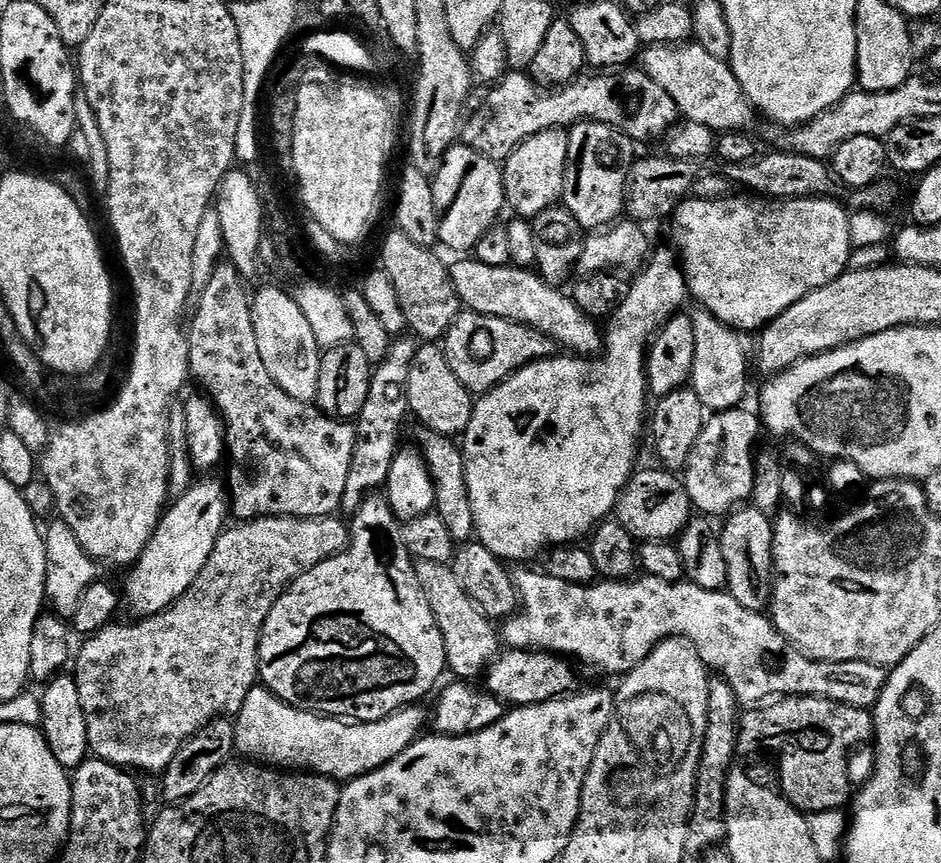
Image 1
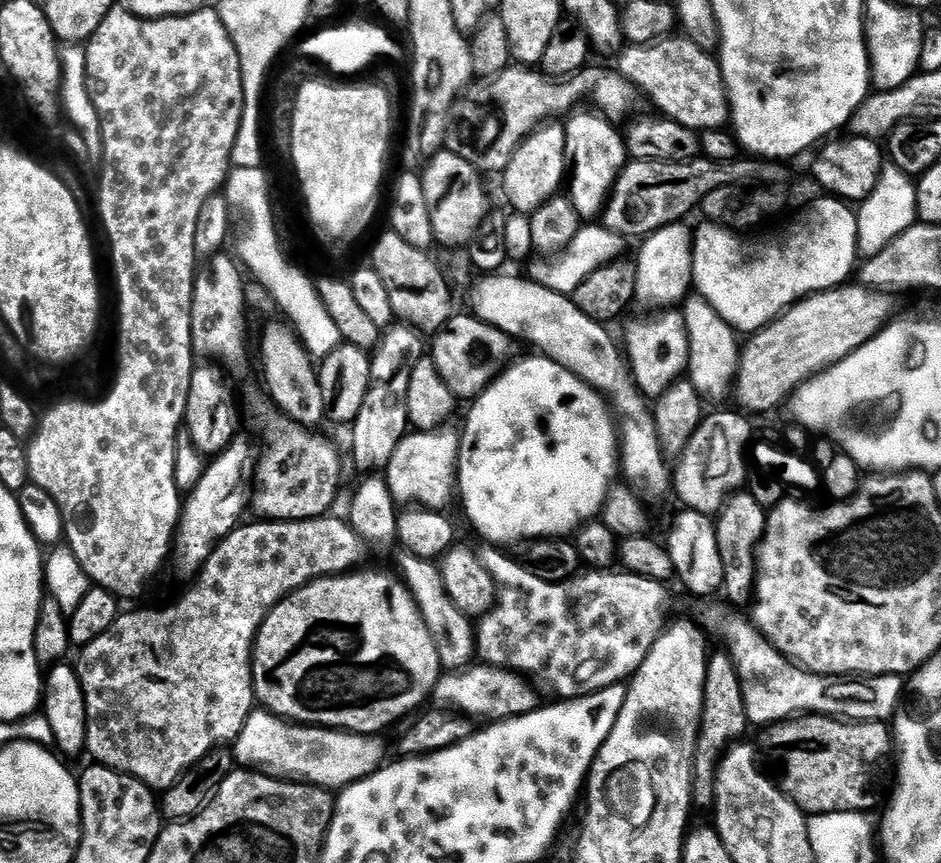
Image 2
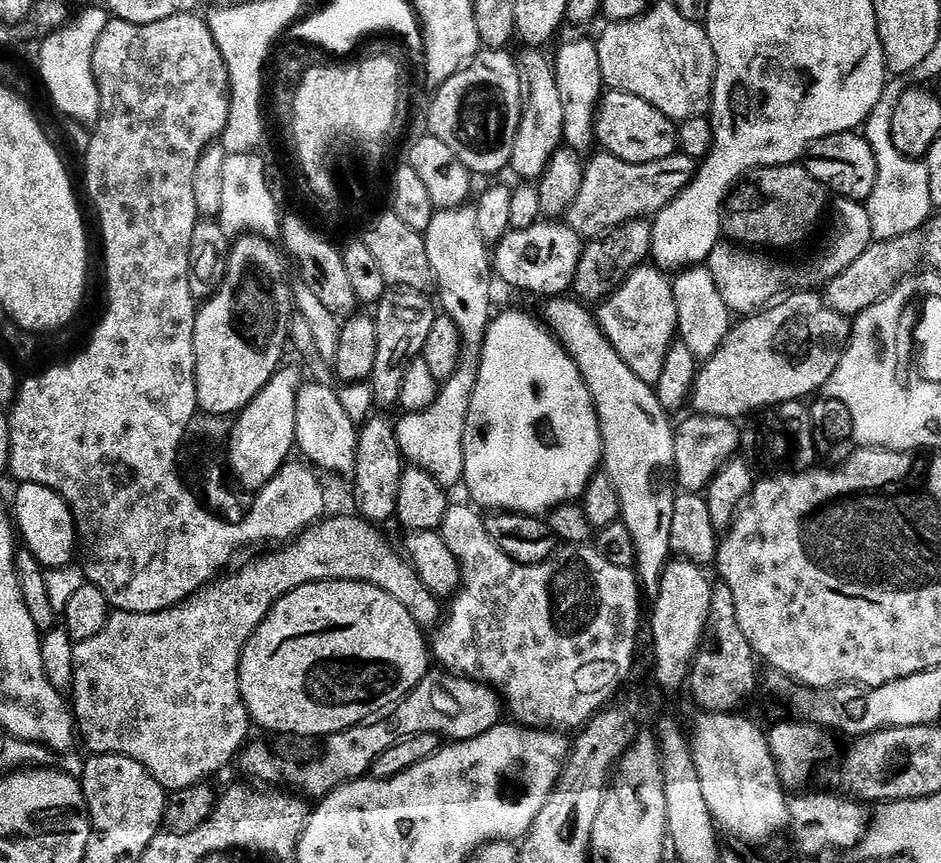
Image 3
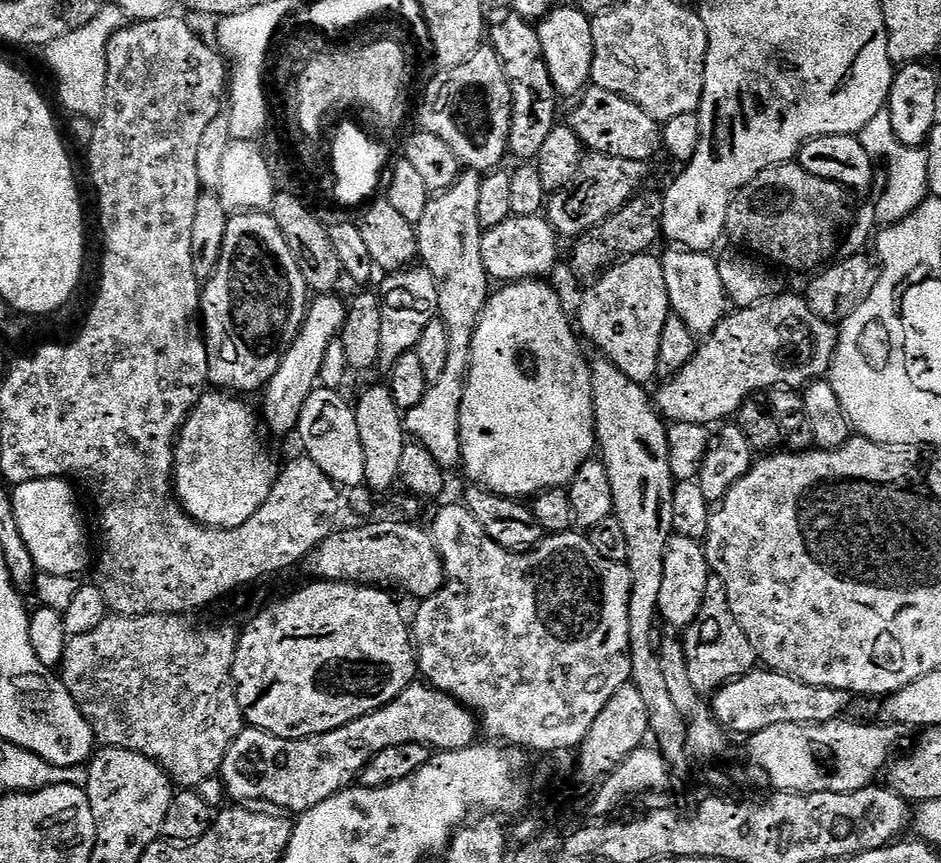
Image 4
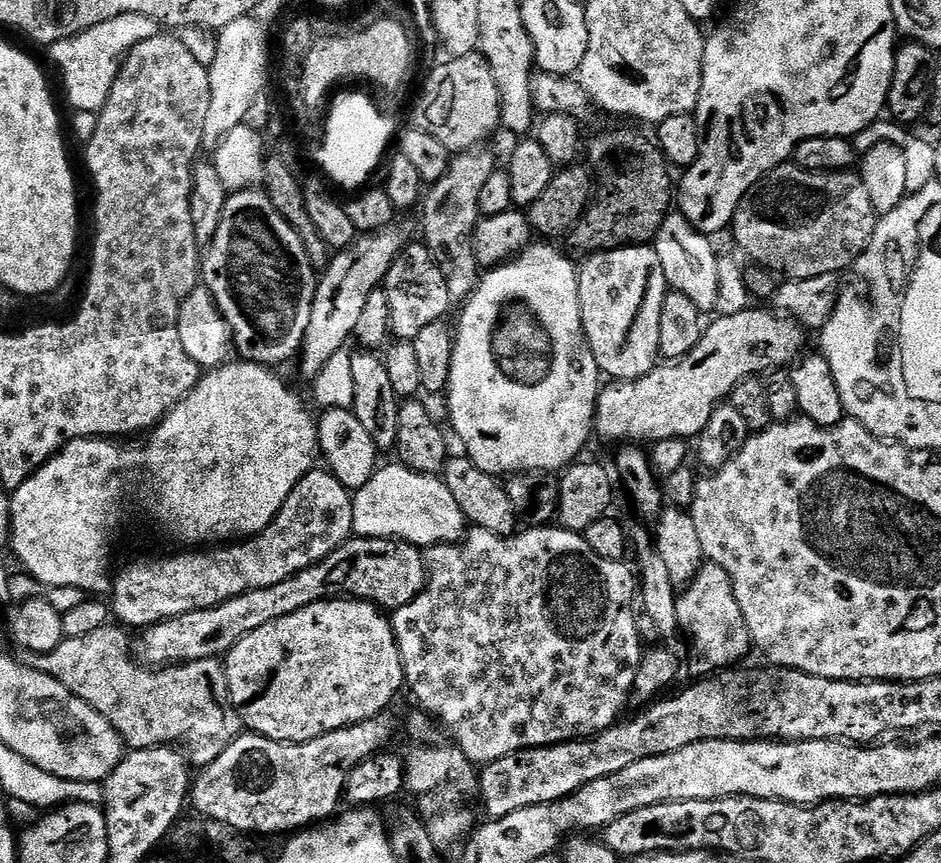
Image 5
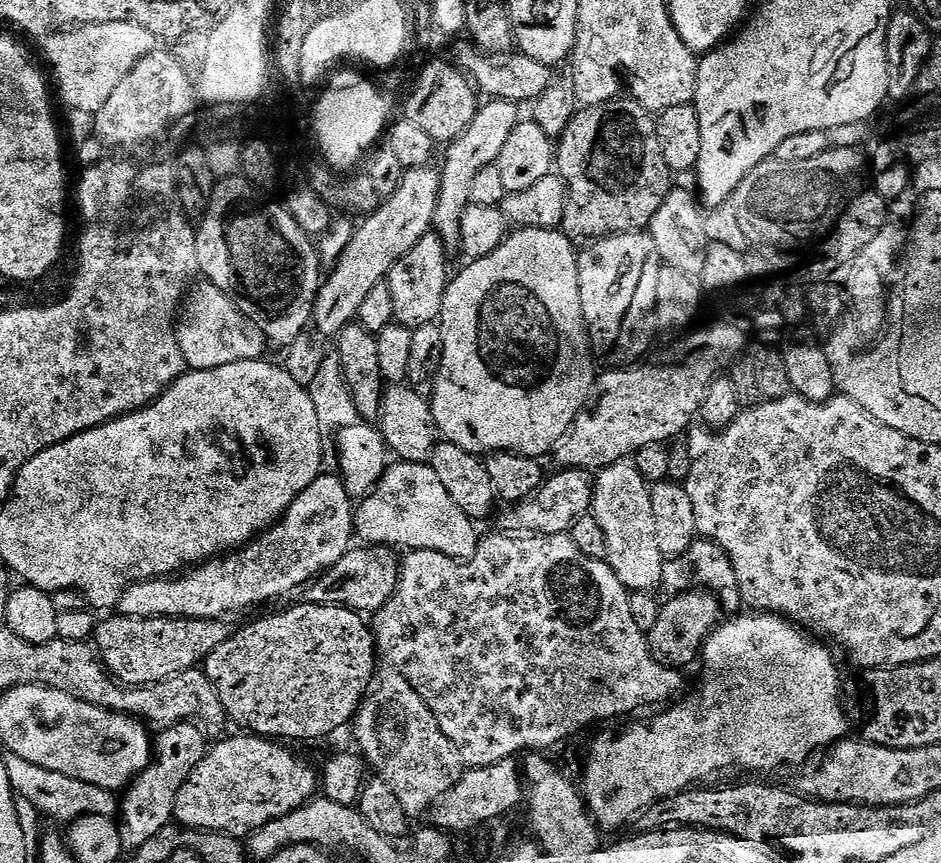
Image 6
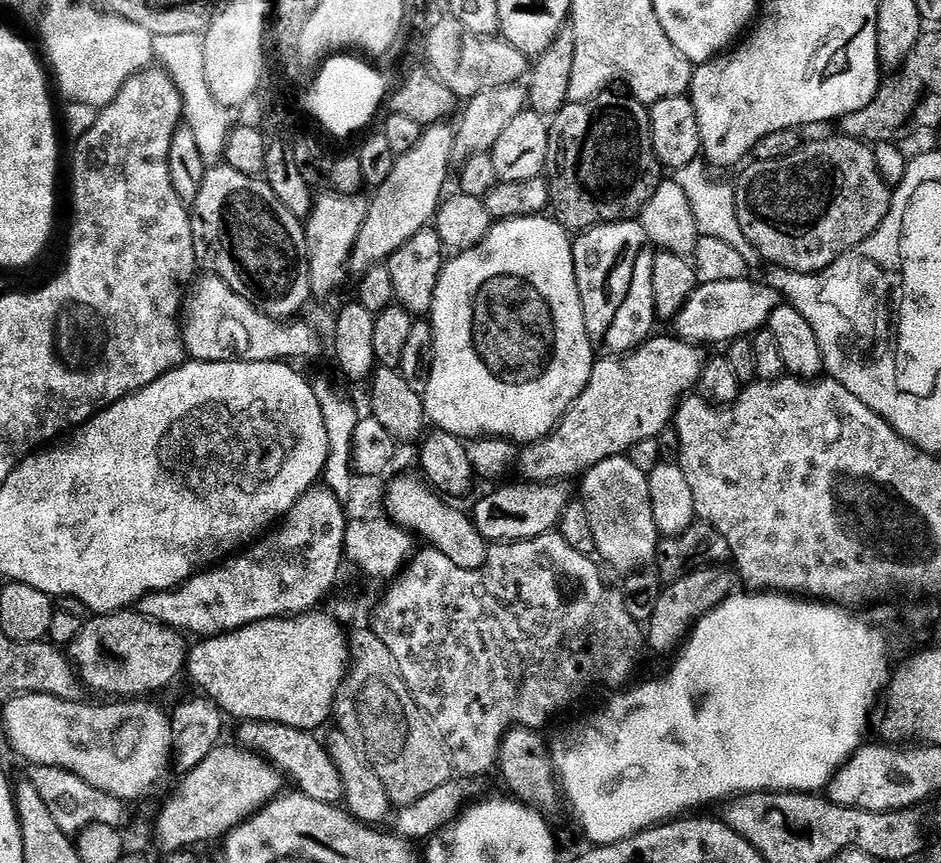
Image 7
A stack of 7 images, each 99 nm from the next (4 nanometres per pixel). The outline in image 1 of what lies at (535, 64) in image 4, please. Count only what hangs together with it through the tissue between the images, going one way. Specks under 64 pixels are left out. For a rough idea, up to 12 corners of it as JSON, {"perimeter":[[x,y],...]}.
{"perimeter":[[536,133],[503,161],[520,218],[561,203],[569,133]]}

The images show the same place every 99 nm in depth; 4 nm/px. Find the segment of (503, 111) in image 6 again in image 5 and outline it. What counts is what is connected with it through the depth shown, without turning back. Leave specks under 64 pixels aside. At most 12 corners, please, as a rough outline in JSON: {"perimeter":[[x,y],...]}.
{"perimeter":[[469,150],[427,189],[422,240],[456,302],[476,286],[479,194],[498,168]]}

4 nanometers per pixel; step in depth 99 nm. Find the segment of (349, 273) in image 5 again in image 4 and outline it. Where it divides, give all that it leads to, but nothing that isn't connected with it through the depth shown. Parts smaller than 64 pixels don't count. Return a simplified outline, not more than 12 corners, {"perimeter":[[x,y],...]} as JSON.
{"perimeter":[[336,294],[316,296],[263,389],[276,436],[299,429],[322,358],[348,316]]}

